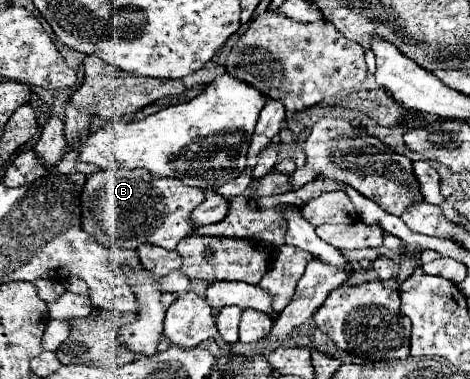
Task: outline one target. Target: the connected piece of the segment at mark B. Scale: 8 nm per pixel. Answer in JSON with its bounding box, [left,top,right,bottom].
[81,169,205,251]

